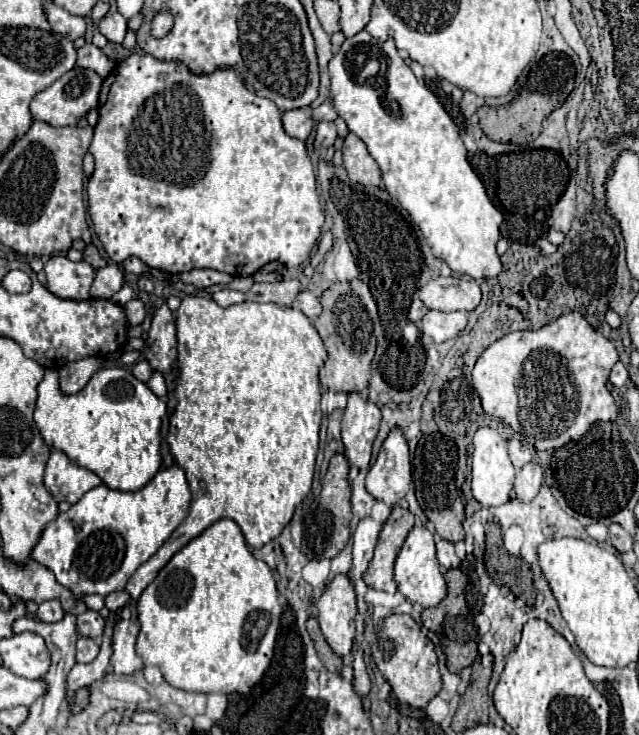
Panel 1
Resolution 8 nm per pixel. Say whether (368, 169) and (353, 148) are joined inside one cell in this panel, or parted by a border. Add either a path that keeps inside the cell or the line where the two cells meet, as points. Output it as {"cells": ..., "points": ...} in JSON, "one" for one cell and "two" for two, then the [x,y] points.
{"cells":"one","points":[[361,157]]}

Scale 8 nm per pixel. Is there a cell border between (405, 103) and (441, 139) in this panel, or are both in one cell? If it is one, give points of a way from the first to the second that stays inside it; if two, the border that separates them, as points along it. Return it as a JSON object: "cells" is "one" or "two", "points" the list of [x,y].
{"cells":"one","points":[[422,139]]}

